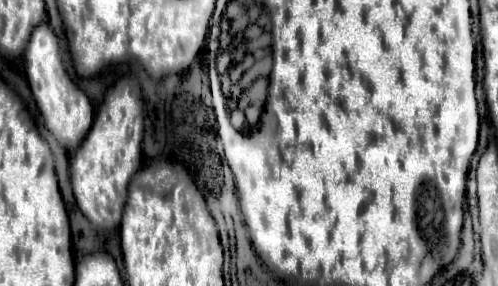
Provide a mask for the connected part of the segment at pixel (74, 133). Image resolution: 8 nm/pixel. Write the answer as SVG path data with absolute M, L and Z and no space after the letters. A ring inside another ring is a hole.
M41 22L35 28L35 34L31 34L31 42L27 44L27 50L25 50L25 72L27 72L27 80L29 80L31 92L35 96L35 102L45 118L45 126L53 132L57 142L69 150L91 128L93 106L91 106L87 94L71 80L71 76L63 64L59 38L53 32L49 22Z

